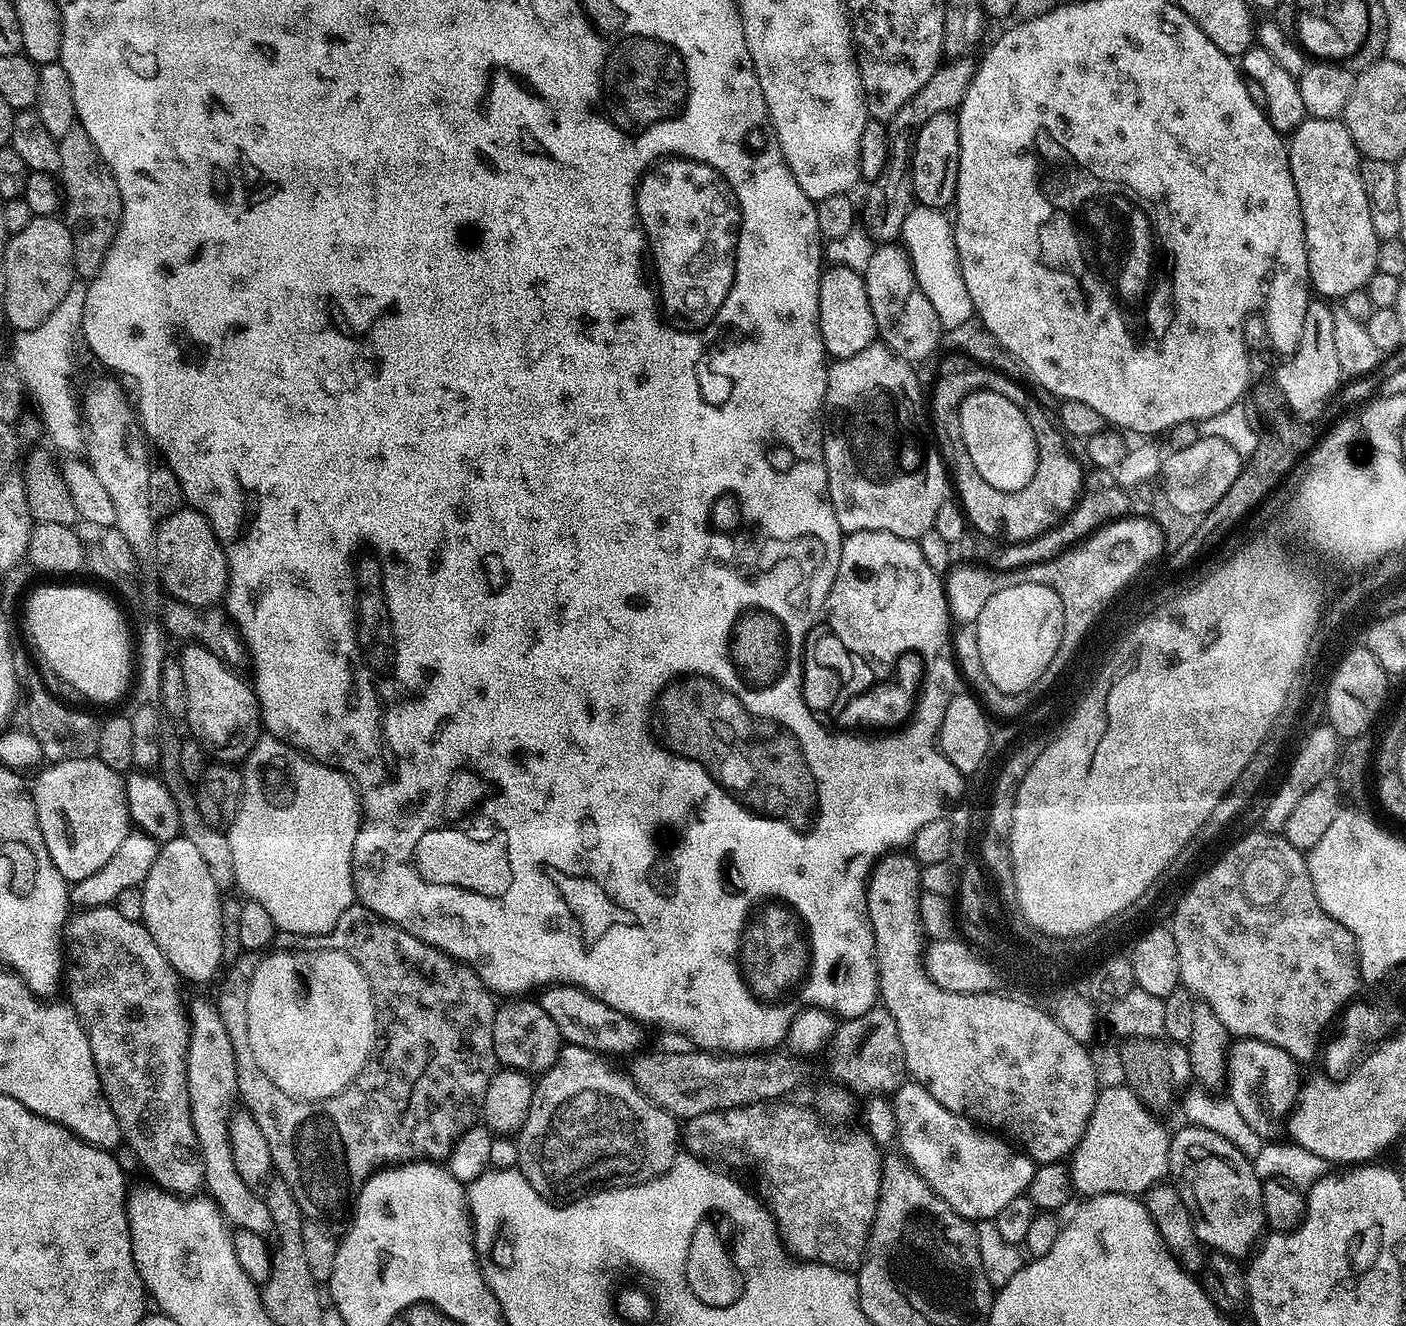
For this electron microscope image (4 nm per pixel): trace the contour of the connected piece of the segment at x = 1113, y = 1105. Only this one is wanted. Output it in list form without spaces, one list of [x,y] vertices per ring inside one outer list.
[[[1101,1087],[1097,1091],[1086,1130],[1070,1157],[1072,1187],[1084,1198],[1102,1194],[1139,1197],[1169,1175],[1169,1129],[1164,1129],[1156,1121],[1159,1119],[1133,1094],[1131,1088],[1119,1087]]]

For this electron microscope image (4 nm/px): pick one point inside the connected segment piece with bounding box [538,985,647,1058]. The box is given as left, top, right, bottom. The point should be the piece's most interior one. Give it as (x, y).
(583, 1021)

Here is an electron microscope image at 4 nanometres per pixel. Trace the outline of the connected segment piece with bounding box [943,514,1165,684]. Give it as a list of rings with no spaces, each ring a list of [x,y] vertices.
[[[1132,514],[1125,519],[1114,521],[1113,524],[1104,525],[1075,548],[1066,550],[1058,558],[1041,564],[1031,564],[1025,568],[1003,572],[989,568],[980,562],[977,564],[957,563],[948,569],[946,579],[943,581],[944,593],[948,599],[948,611],[955,623],[957,620],[960,624],[971,625],[976,615],[982,610],[982,606],[986,606],[988,599],[1006,586],[1019,584],[1050,586],[1050,590],[1054,590],[1054,594],[1058,594],[1062,602],[1064,629],[1060,645],[1054,654],[1056,664],[1050,662],[1050,666],[1046,666],[1048,676],[1044,676],[1044,684],[1048,684],[1052,680],[1052,672],[1057,672],[1064,663],[1073,644],[1082,644],[1084,635],[1092,628],[1092,623],[1096,619],[1099,621],[1105,609],[1137,579],[1135,576],[1151,560],[1158,559],[1160,552],[1162,556],[1164,551],[1164,536],[1159,525],[1147,516]]]

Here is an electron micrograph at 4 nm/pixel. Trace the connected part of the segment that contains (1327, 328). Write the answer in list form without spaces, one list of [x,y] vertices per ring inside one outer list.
[[[1320,298],[1309,299],[1306,319],[1302,322],[1302,338],[1298,342],[1298,350],[1283,361],[1285,370],[1282,373],[1282,382],[1288,399],[1292,400],[1296,408],[1307,409],[1311,414],[1318,413],[1319,408],[1335,392],[1337,395],[1342,384],[1338,354],[1334,347],[1332,308],[1323,303],[1327,304]]]

